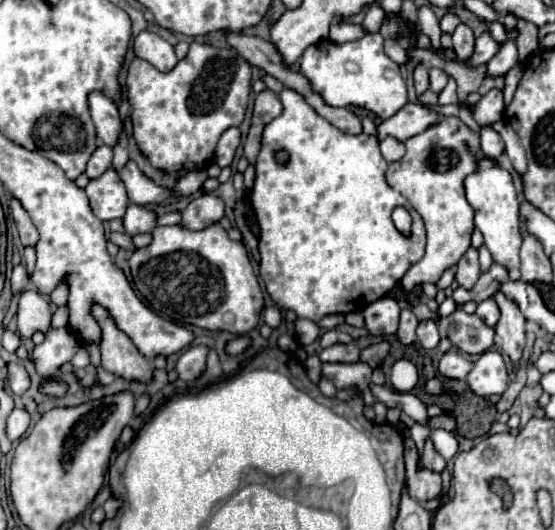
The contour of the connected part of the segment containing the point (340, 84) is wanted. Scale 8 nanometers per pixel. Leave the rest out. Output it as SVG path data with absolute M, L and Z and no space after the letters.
M366 33L362 39L336 45L322 39L310 45L302 55L302 73L310 79L316 93L332 107L364 107L376 113L380 119L392 117L408 101L406 81L400 75L398 63L394 63L382 49L380 33Z

